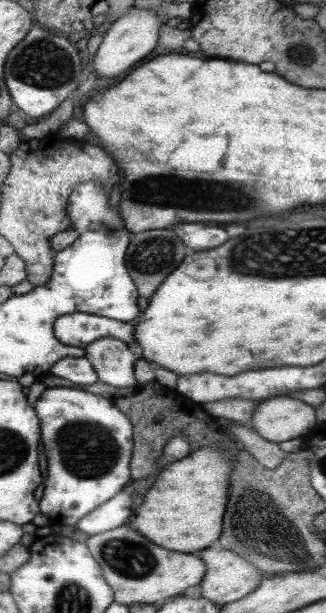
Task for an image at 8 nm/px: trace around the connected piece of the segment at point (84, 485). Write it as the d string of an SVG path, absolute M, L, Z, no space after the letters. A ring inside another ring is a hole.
M53 386L45 388L41 397L33 403L40 425L40 441L47 462L47 475L42 497L38 501L39 513L45 515L50 524L74 526L81 517L111 499L127 483L130 483L130 459L133 449L131 422L114 406L113 400L76 388Z

